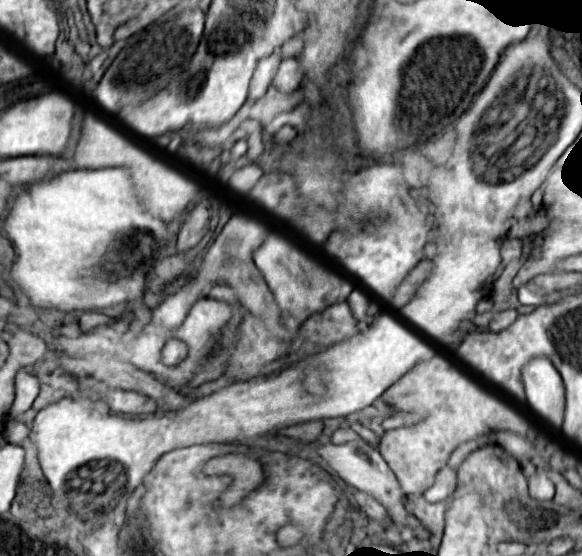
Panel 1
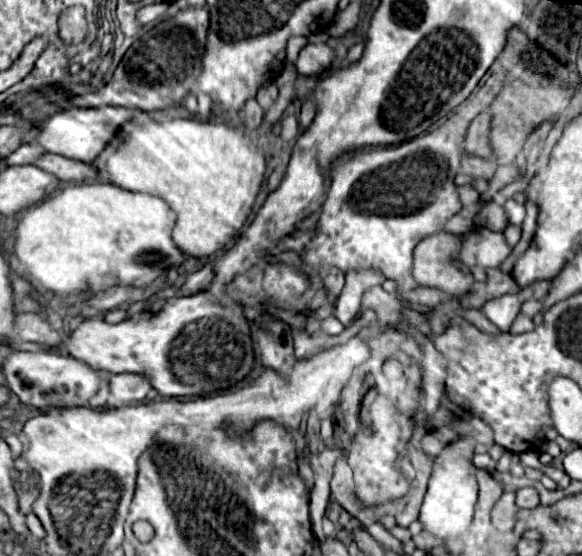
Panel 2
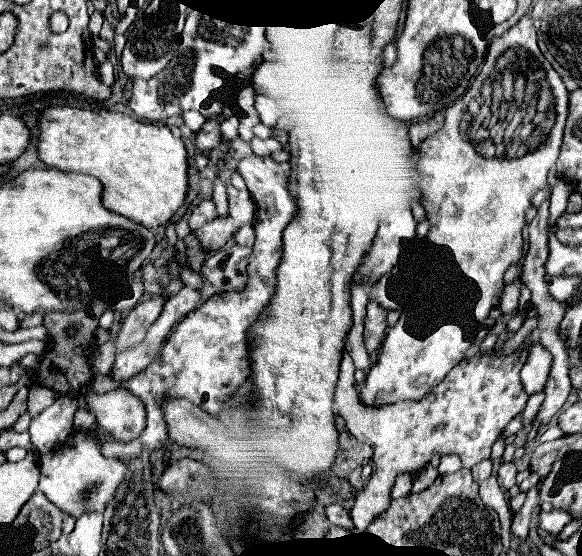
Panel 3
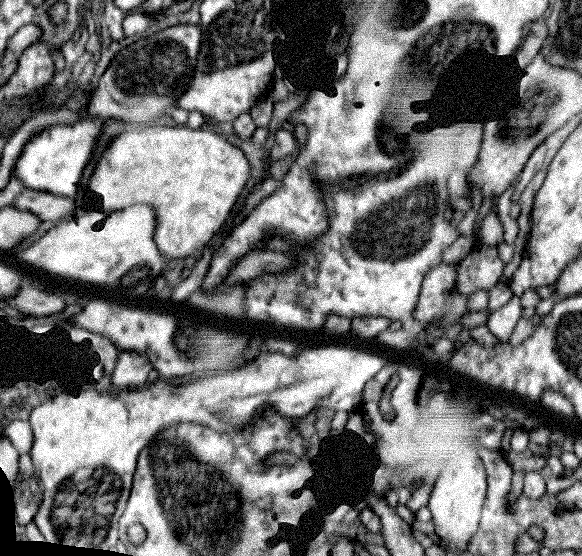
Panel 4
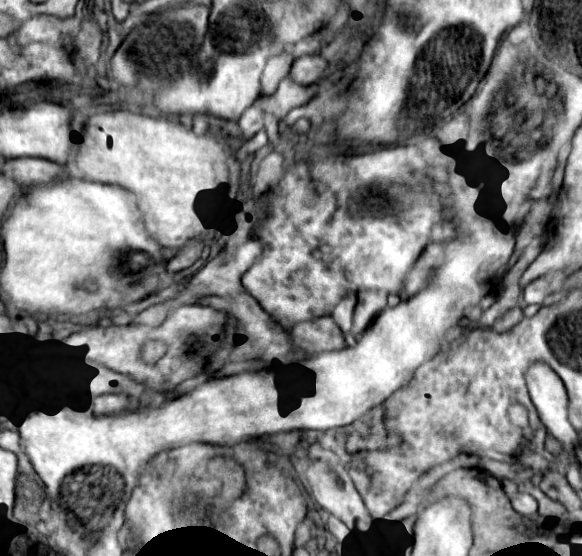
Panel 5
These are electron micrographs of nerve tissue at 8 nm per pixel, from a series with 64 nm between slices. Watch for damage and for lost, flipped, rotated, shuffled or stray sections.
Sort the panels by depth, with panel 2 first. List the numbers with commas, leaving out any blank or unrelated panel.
2, 4, 5, 1, 3

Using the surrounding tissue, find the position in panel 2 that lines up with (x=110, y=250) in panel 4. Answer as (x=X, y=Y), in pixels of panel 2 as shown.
(x=120, y=224)

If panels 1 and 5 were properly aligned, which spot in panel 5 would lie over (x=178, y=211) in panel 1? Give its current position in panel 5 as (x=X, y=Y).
(x=172, y=240)

